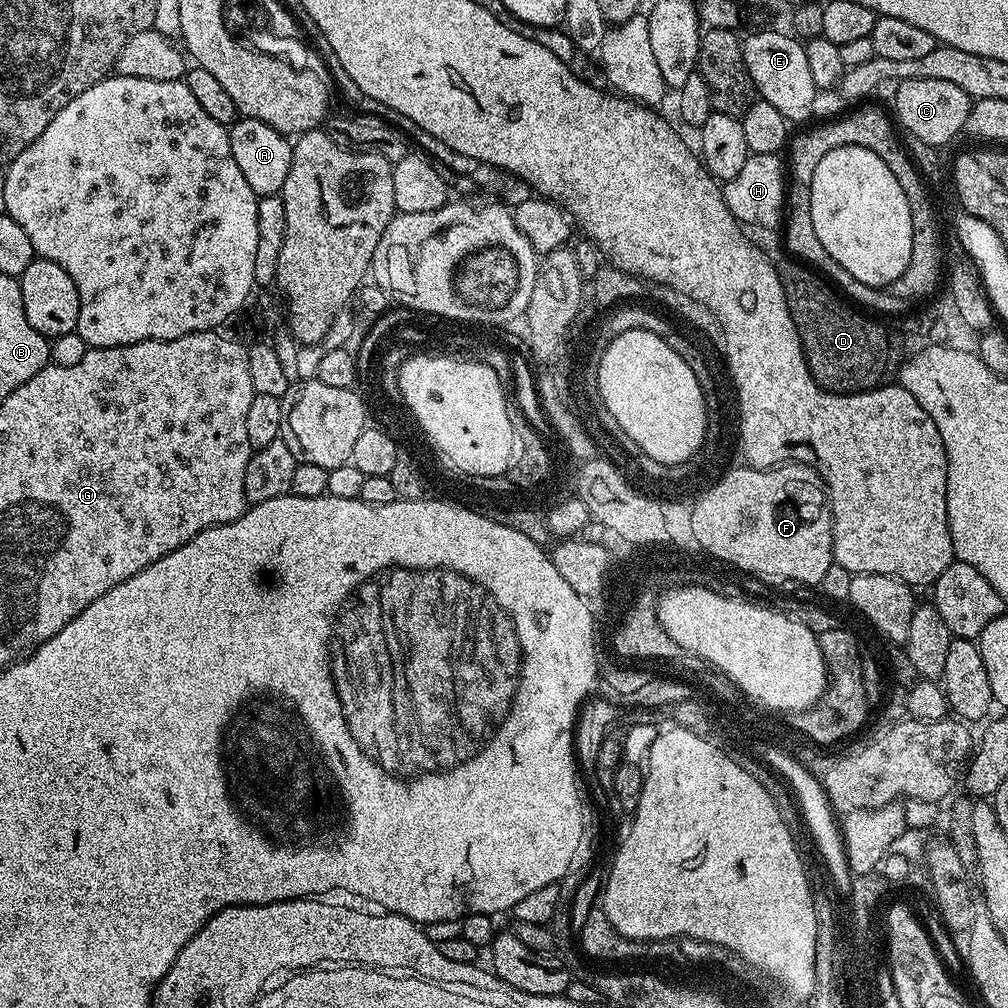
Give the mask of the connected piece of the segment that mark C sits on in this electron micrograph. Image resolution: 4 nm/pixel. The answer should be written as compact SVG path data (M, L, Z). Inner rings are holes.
M914 78L899 81L894 116L905 133L920 138L922 142L943 146L964 132L964 123L973 103L966 90L953 86L951 82L941 82L938 78Z

